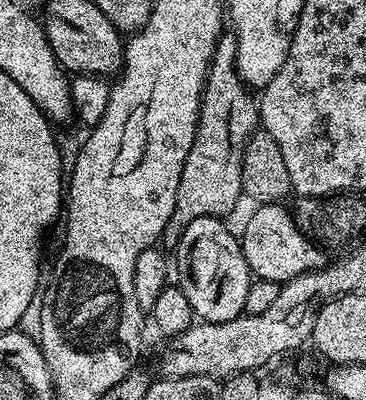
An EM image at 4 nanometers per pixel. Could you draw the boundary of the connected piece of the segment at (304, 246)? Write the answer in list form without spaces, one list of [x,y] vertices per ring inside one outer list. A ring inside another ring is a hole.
[[[282,203],[259,204],[256,212],[247,220],[241,232],[241,243],[245,262],[251,267],[252,277],[261,280],[277,280],[286,282],[297,278],[303,272],[311,272],[314,268],[322,268],[325,263],[324,249],[309,239],[295,223],[290,207]]]

